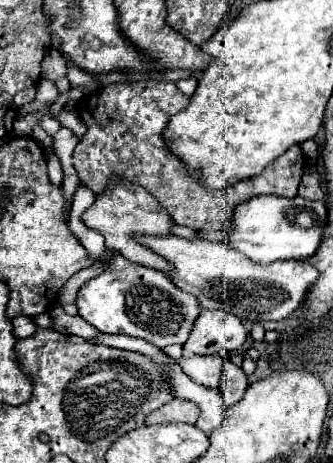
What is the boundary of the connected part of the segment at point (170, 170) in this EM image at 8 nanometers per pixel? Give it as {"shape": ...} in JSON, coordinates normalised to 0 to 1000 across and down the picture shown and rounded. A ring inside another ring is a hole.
{"shape":[[[459,168],[321,181],[291,203],[267,207],[249,225],[237,216],[231,242],[261,268],[261,294],[237,302],[219,328],[219,354],[237,389],[285,419],[321,410],[345,384],[417,397],[447,419],[459,419],[495,454],[508,454],[532,484],[622,501],[676,497],[676,488],[700,475],[706,449],[766,423],[892,423],[892,402],[910,380],[910,359],[898,363],[904,315],[874,315],[778,380],[718,389],[670,410],[616,406],[598,376],[574,371],[556,350],[508,324],[508,307],[489,298],[489,281],[502,276],[508,255],[562,229],[568,207],[544,203],[520,177],[483,177]]]}

